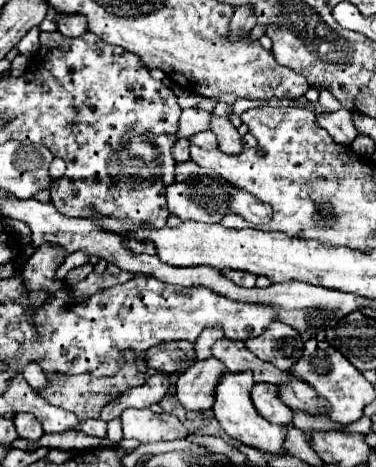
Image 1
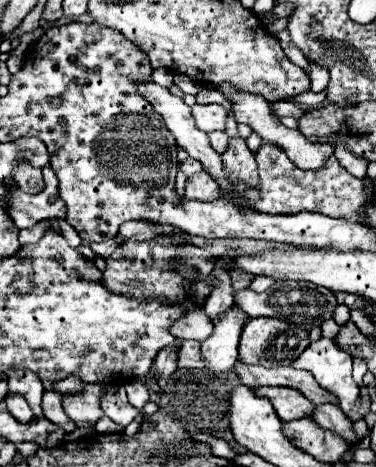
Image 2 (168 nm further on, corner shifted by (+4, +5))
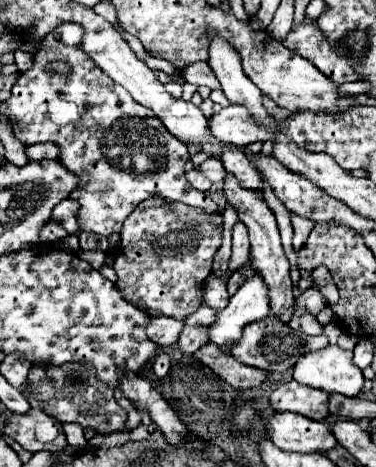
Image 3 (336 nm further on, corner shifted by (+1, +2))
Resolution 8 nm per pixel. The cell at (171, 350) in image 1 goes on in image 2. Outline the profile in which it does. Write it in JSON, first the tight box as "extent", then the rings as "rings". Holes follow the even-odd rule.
{"extent":[178,340,204,368],"rings":[[[184,340],[184,344],[178,348],[178,368],[204,368],[204,362],[200,360],[200,342],[196,340]]]}

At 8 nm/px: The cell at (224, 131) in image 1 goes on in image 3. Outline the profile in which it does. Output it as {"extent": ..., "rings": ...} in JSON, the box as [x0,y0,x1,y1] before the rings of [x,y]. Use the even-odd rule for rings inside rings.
{"extent":[225,175,293,323],"rings":[[[227,175],[225,179],[225,197],[231,205],[235,205],[239,219],[247,225],[249,229],[249,237],[251,237],[251,265],[253,269],[263,275],[263,279],[269,285],[269,297],[271,297],[271,313],[275,317],[279,317],[281,323],[289,323],[293,317],[293,285],[289,279],[289,261],[283,253],[281,247],[281,239],[279,239],[279,229],[277,229],[277,221],[273,211],[267,207],[267,203],[261,199],[261,195],[257,191],[247,191],[243,187],[239,187],[239,181],[235,179],[235,175]]]}

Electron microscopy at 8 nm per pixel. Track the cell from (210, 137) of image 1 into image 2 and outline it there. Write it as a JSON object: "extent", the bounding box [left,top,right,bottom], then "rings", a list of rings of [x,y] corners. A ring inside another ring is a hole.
{"extent":[208,132,228,154],"rings":[[[208,132],[208,138],[210,138],[210,144],[216,152],[222,154],[224,146],[228,144],[228,134],[226,132]]]}

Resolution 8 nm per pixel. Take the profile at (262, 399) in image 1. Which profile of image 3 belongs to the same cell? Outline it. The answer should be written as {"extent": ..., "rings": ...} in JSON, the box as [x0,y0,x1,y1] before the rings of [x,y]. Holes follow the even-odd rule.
{"extent":[271,381,329,421],"rings":[[[295,381],[279,385],[271,393],[271,407],[273,411],[291,411],[299,413],[303,417],[309,417],[313,421],[323,421],[329,415],[329,393],[299,385]]]}

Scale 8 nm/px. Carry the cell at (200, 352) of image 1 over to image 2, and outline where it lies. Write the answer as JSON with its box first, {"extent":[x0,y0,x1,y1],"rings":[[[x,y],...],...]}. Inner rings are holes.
{"extent":[204,268,234,322],"rings":[[[216,268],[216,272],[220,272],[220,284],[216,284],[216,292],[212,292],[204,302],[204,312],[206,312],[210,322],[216,316],[228,312],[230,306],[234,306],[232,304],[232,284],[228,280],[228,270],[226,268]]]}

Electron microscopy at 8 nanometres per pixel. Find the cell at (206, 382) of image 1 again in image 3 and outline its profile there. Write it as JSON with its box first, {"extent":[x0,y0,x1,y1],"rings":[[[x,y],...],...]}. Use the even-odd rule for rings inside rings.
{"extent":[211,275,269,351],"rings":[[[253,275],[251,279],[247,279],[239,291],[229,299],[229,305],[225,309],[221,309],[217,313],[217,321],[213,323],[211,327],[211,343],[215,343],[217,347],[221,347],[223,351],[229,351],[229,343],[231,341],[237,341],[243,327],[247,323],[253,323],[253,321],[259,321],[259,319],[265,319],[269,315],[269,291],[267,291],[267,283],[263,281],[261,275]]]}

